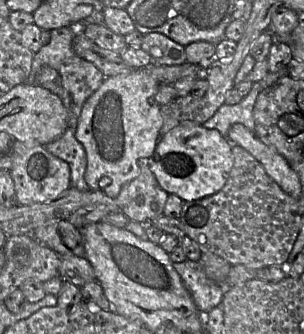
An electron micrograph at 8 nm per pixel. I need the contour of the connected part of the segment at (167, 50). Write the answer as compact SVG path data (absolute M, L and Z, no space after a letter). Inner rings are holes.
M148 33L142 37L140 47L159 65L180 65L186 62L185 47L161 33Z

